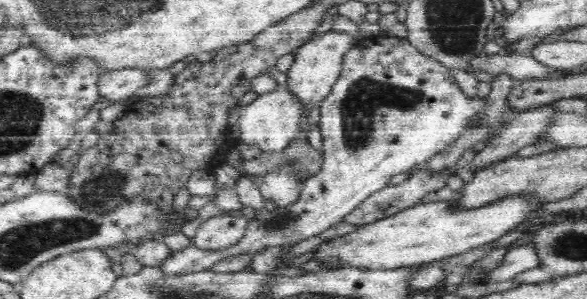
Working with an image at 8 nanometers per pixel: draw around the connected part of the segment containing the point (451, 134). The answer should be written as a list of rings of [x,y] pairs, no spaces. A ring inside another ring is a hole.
[[[368,36],[365,42],[359,42],[345,53],[342,66],[331,93],[320,103],[318,125],[323,141],[324,162],[321,171],[303,184],[299,199],[287,207],[275,207],[273,211],[264,208],[247,225],[247,231],[240,241],[231,247],[205,251],[192,244],[174,251],[167,261],[157,267],[164,275],[187,275],[209,270],[221,259],[233,255],[254,255],[265,248],[277,251],[279,247],[295,245],[301,240],[327,231],[331,225],[350,215],[367,196],[387,186],[393,175],[414,171],[420,163],[455,143],[464,130],[470,127],[473,115],[482,115],[487,105],[487,98],[468,97],[442,63],[431,59],[431,56],[423,55],[406,37]]]

